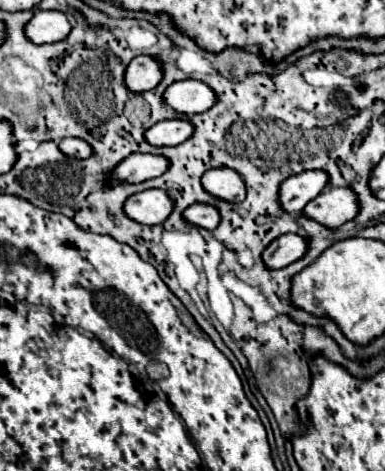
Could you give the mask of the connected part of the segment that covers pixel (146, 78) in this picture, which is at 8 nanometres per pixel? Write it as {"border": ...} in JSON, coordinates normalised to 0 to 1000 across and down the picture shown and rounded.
{"border":[[[361,117],[340,130],[340,138],[330,138],[325,180],[345,197],[377,197],[377,193],[403,189],[413,180],[418,163],[423,163],[423,155],[418,155],[413,130],[397,121],[382,121],[382,117]]]}

